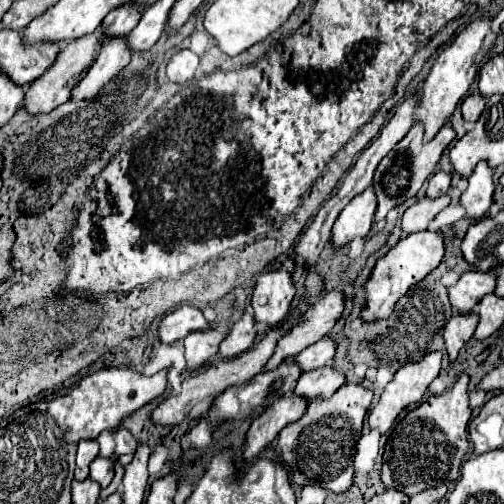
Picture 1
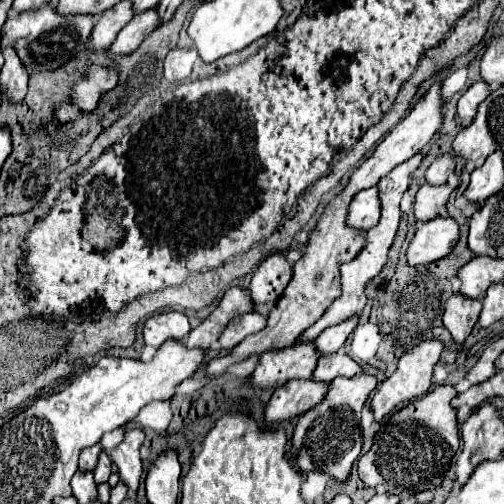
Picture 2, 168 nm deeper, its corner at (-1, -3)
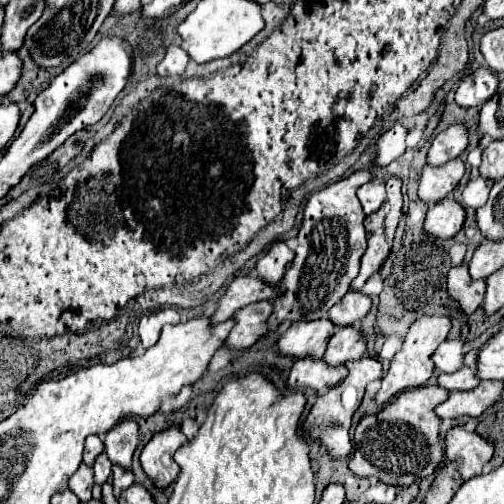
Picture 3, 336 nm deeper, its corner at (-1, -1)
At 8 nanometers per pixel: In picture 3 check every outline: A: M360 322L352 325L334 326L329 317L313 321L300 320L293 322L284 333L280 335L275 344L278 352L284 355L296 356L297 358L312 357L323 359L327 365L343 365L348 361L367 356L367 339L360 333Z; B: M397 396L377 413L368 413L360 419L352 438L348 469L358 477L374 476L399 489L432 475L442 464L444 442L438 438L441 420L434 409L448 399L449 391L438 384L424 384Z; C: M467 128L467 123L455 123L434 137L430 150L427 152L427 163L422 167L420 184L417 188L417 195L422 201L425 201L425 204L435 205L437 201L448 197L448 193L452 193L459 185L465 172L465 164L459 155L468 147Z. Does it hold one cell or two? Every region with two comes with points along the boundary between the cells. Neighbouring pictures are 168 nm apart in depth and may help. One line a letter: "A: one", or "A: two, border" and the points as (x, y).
A: two, border (336, 327), (327, 342), (323, 358)
B: one
C: two, border (459, 156), (455, 156), (437, 165), (427, 163)

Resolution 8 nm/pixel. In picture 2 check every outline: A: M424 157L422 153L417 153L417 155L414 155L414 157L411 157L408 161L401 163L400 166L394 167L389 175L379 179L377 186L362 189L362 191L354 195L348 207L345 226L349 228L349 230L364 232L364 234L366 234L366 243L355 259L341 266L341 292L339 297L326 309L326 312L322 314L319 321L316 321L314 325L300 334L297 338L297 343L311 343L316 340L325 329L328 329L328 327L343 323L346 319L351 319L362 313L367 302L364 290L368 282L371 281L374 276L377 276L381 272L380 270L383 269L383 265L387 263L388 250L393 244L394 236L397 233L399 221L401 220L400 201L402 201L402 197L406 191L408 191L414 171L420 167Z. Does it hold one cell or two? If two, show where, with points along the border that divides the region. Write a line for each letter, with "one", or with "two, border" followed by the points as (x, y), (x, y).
A: two, border (377, 186), (380, 215), (378, 221), (364, 233)

